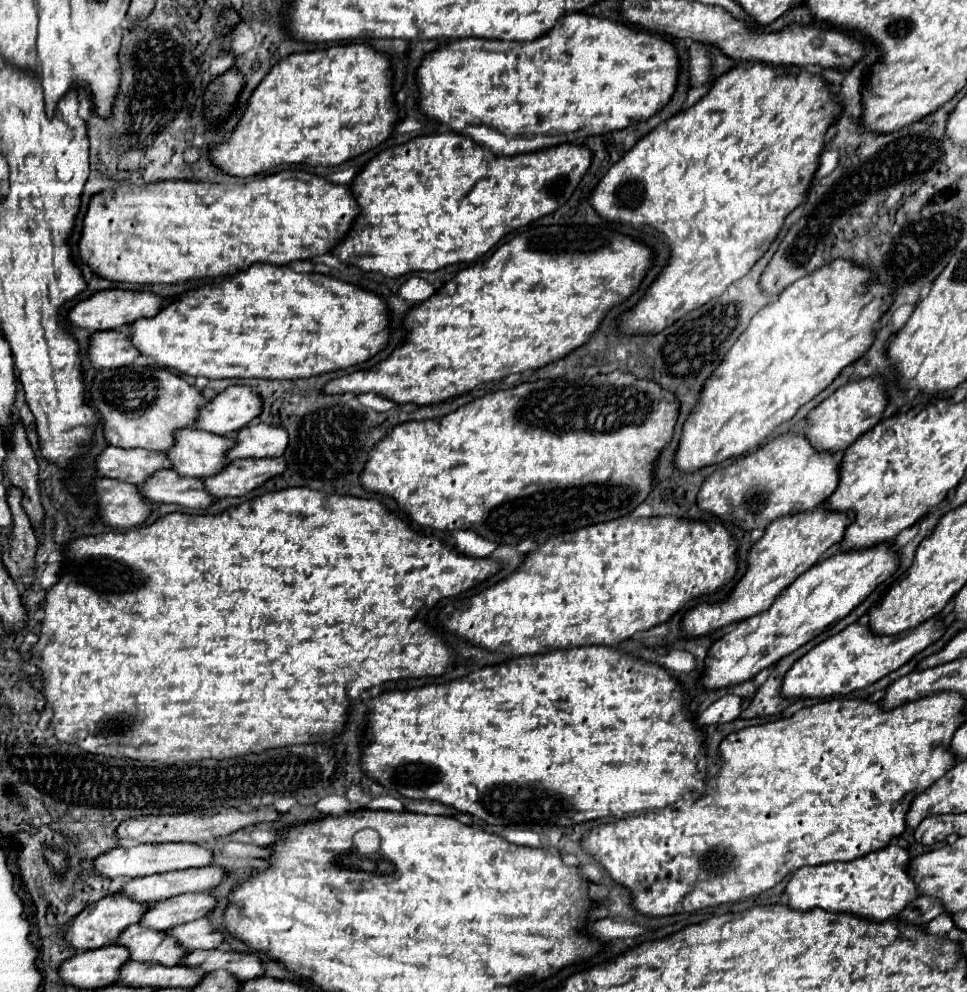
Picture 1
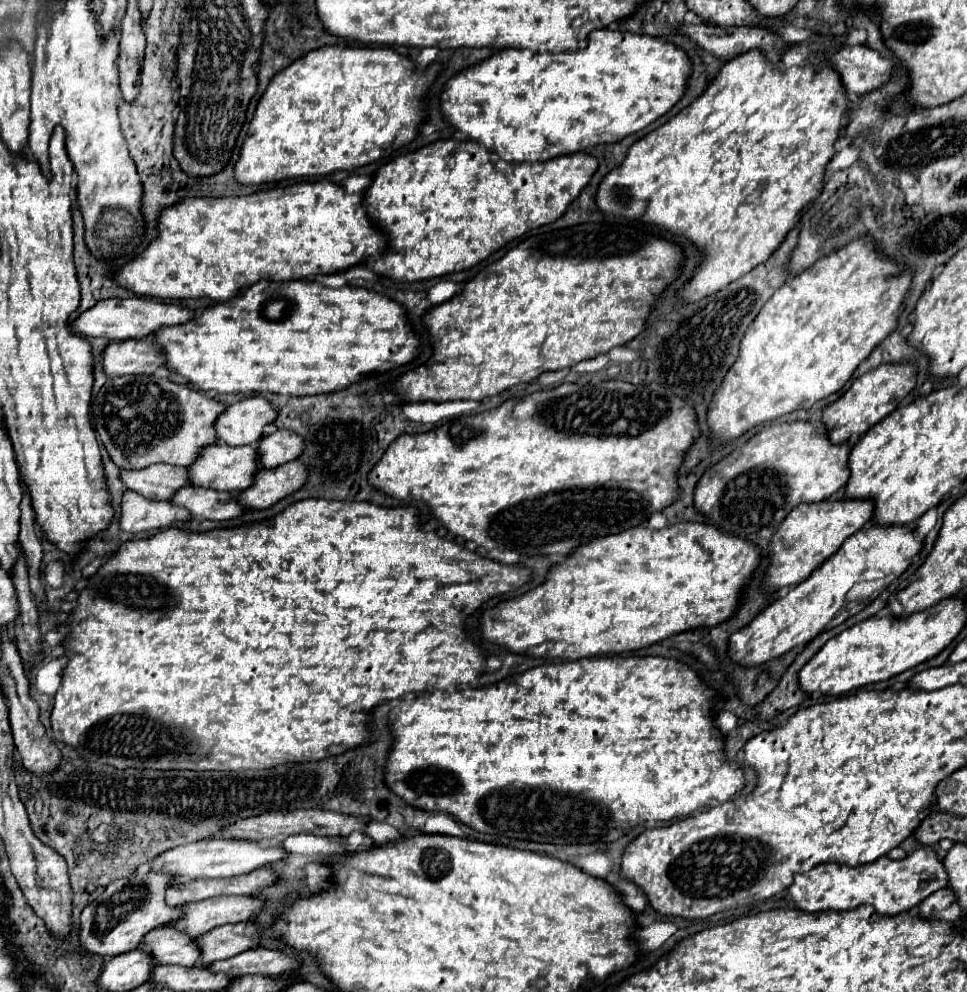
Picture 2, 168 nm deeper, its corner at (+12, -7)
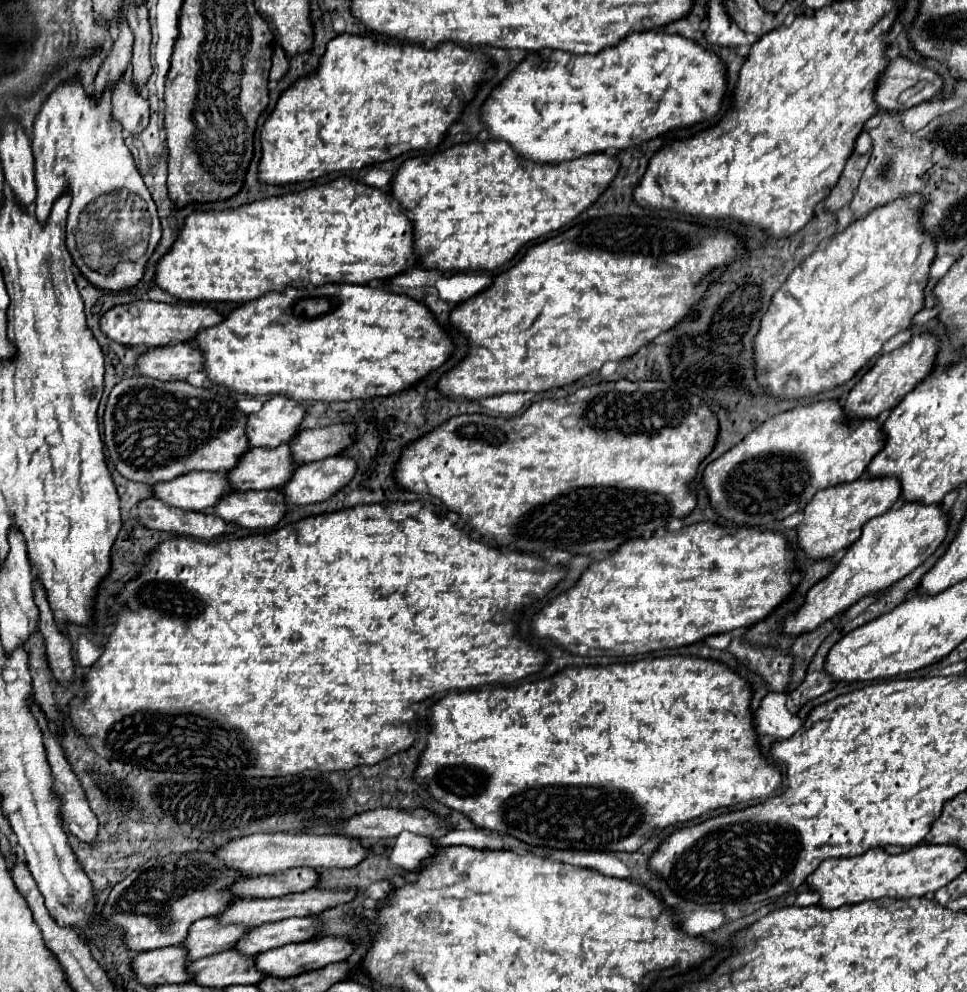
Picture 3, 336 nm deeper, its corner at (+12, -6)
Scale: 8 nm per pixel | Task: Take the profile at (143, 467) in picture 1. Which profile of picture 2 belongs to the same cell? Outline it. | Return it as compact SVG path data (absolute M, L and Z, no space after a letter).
M149 465L145 469L121 469L121 481L153 501L169 501L173 491L187 485L187 469L177 465Z

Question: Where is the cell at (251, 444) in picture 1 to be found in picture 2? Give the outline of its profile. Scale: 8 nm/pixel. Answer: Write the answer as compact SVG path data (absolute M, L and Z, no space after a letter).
M279 429L271 435L263 435L257 443L257 459L263 467L289 463L299 457L299 451L303 451L303 441L289 429Z

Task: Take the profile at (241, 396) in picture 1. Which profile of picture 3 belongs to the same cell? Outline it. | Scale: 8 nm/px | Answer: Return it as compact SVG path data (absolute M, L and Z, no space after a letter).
M287 396L269 398L257 414L249 416L249 444L253 448L277 448L283 442L291 442L305 414L305 408Z

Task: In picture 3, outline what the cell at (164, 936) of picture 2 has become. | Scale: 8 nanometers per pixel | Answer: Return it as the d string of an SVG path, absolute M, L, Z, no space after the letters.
M209 916L203 920L197 920L191 930L187 940L183 942L183 946L187 948L189 960L195 962L199 958L223 952L223 950L231 950L235 948L235 944L249 932L249 926L223 926L219 924L219 918Z

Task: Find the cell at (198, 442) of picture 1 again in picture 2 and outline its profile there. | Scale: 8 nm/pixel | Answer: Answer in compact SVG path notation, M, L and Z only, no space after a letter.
M207 445L199 451L199 457L187 467L189 483L195 487L205 489L217 489L217 491L239 491L239 487L247 487L251 483L251 475L255 475L255 447L243 445L243 447L231 447L231 445Z

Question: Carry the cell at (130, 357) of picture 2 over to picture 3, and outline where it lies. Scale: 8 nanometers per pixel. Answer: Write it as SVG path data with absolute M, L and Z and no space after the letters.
M193 342L155 348L139 360L139 374L159 378L163 382L185 380L193 372L203 370L203 354Z

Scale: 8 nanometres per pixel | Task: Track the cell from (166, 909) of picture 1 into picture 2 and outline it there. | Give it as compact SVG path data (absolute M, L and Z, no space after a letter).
M211 897L183 903L181 917L175 919L175 923L169 923L169 927L175 927L189 937L197 937L225 923L249 921L259 907L261 901L253 897Z

